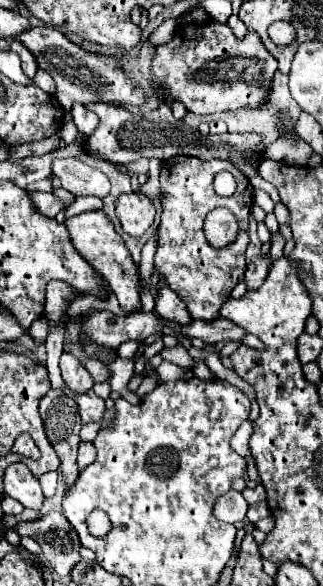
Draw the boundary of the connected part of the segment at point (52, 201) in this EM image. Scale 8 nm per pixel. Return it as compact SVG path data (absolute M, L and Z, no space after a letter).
M32 191L32 193L28 193L28 195L30 195L30 199L32 199L34 209L36 209L40 215L48 217L48 219L54 219L56 213L62 211L62 201L60 201L54 193Z

